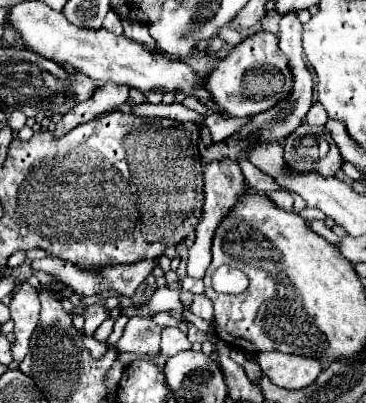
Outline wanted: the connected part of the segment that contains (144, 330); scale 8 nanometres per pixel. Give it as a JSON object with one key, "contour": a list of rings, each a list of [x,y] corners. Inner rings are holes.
{"contour":[[[135,315],[125,325],[123,337],[117,341],[119,353],[137,353],[137,355],[155,355],[159,351],[161,327],[151,323],[153,317]]]}

